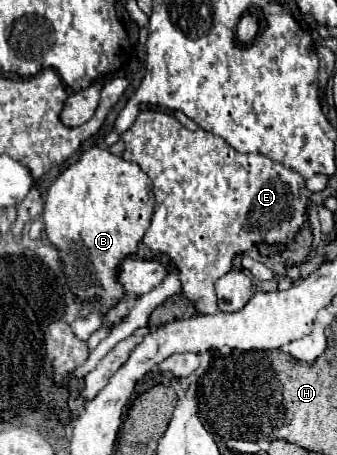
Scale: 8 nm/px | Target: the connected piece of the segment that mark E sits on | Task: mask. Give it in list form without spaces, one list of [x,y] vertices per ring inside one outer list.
[[[154,109],[142,111],[134,125],[120,137],[126,143],[122,157],[126,161],[138,163],[140,169],[152,179],[154,213],[142,243],[152,251],[166,253],[174,261],[178,279],[182,283],[182,295],[200,315],[212,315],[218,311],[214,285],[230,271],[234,255],[246,253],[260,243],[288,245],[288,241],[296,237],[296,229],[300,229],[300,225],[306,221],[306,203],[310,197],[306,181],[294,169],[284,167],[278,161],[264,157],[262,153],[238,153],[226,145],[222,137],[216,137],[204,129],[190,131],[182,127],[174,115]]]

